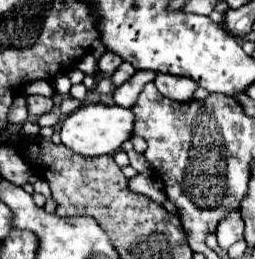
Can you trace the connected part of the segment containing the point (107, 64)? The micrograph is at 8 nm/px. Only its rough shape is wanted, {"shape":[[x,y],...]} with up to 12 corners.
{"shape":[[118,53],[102,55],[98,67],[102,73],[112,75],[122,57]]}

